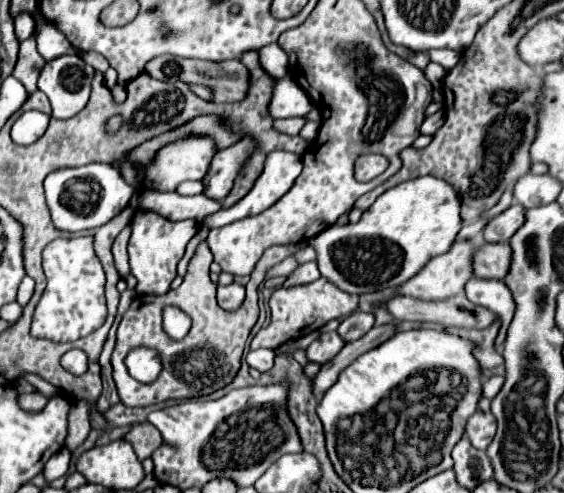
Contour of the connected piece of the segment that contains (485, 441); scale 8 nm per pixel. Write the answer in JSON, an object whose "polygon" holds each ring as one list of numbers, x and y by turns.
{"polygon":[[478,410,474,416,470,416,466,424,466,436,474,444,474,448,486,450,496,434,496,418,492,412,482,412]]}

